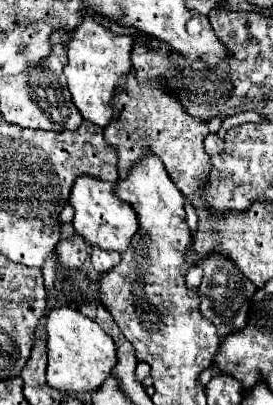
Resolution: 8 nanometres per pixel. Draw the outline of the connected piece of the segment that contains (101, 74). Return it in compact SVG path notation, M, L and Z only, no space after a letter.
M83 18L83 24L77 26L77 30L69 32L69 42L65 42L65 50L69 54L65 76L73 102L85 120L105 128L109 120L117 116L117 112L111 108L111 100L119 78L131 70L129 58L131 48L133 48L131 36L111 32L109 28L91 18Z

